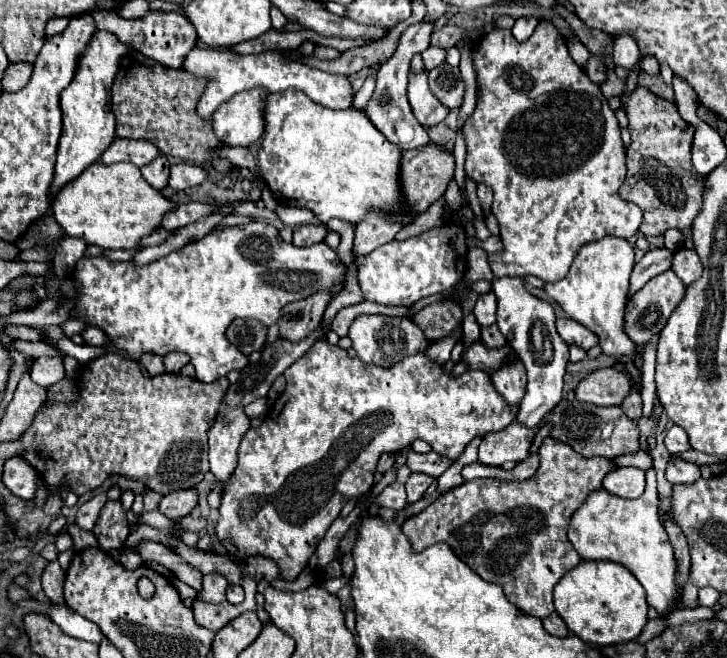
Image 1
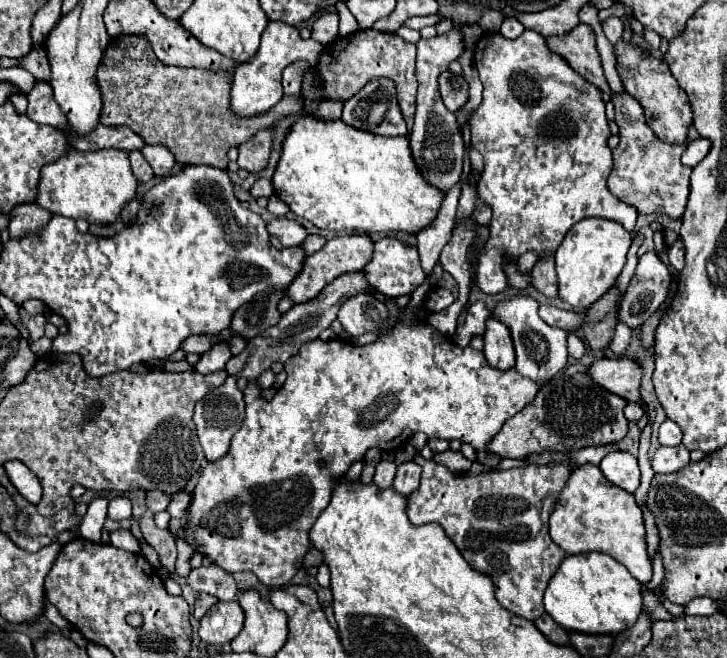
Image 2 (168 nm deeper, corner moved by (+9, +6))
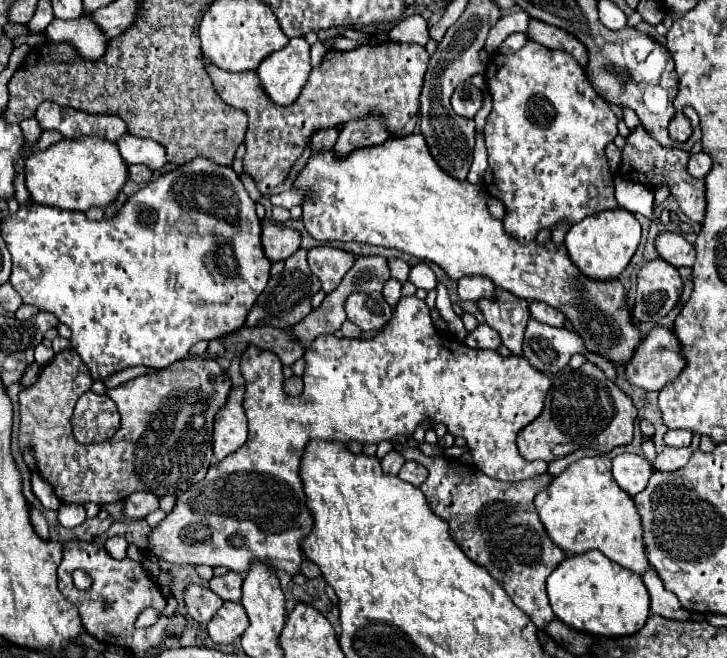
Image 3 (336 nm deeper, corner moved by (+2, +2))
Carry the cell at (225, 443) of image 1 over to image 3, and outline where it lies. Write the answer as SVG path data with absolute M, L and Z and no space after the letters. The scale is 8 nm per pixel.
M233 388L213 420L213 452L217 460L227 458L247 440L247 416L243 408L245 388Z

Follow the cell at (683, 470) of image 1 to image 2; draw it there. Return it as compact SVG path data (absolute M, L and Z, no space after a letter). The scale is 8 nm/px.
M684 444L680 446L660 446L654 456L652 456L652 470L660 472L660 474L668 474L668 472L678 472L680 468L684 468L690 462L690 450L684 448Z

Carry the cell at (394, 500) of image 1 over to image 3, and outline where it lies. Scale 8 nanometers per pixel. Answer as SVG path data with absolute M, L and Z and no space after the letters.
M391 450L391 452L381 460L381 468L383 468L383 472L389 474L389 476L397 476L403 464L405 464L405 460L403 460L403 456L401 456L397 450Z

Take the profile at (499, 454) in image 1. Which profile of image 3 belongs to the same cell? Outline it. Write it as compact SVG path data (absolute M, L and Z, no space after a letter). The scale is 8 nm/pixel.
M585 362L577 370L559 372L553 378L543 412L517 434L517 446L523 460L555 460L553 448L557 444L571 444L575 448L593 448L601 454L617 446L629 444L633 438L633 424L637 408L631 398L623 394L595 364Z

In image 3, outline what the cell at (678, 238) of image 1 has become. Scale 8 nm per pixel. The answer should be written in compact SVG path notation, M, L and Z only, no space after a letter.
M615 178L615 198L619 206L629 212L639 212L647 216L652 222L657 220L653 213L653 190L643 188L643 184L627 184L627 180Z

